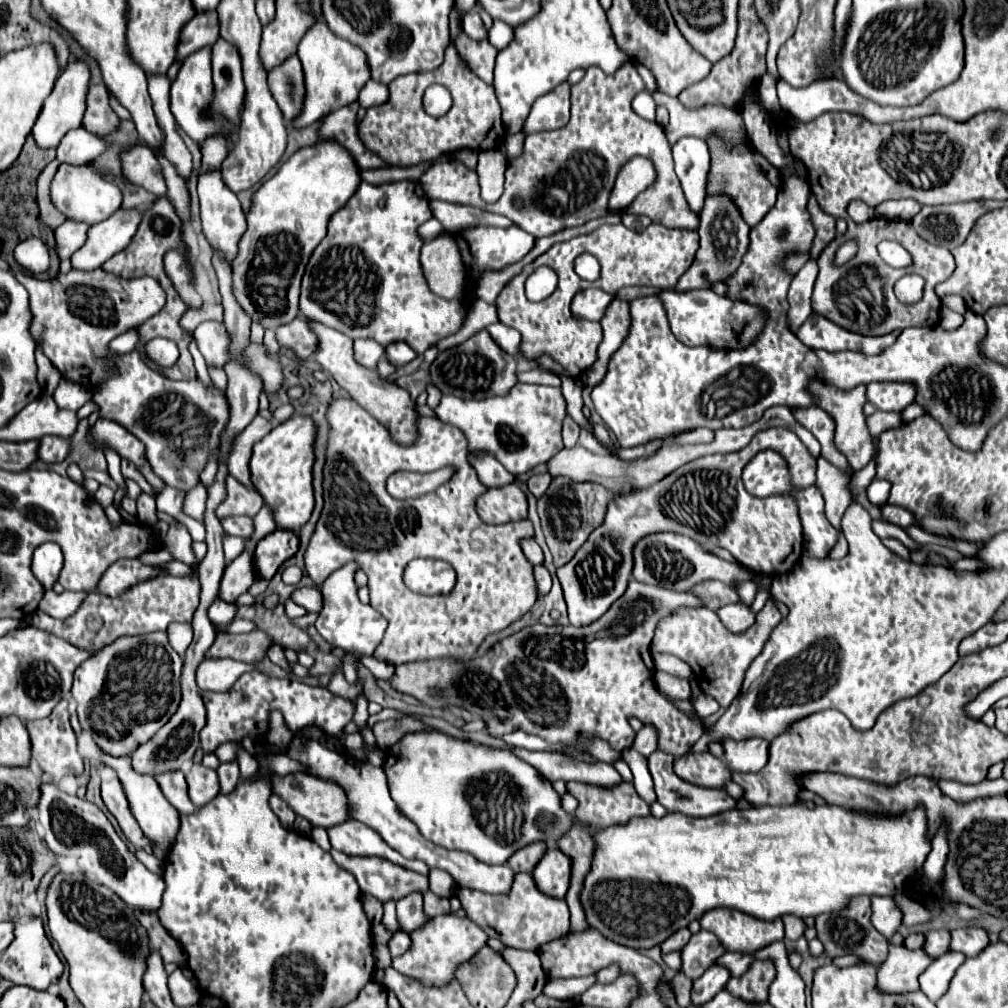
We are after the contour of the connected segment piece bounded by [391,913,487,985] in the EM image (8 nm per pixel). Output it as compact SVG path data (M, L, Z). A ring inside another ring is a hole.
M439 915L433 917L431 923L427 923L425 927L417 929L411 933L411 949L401 955L395 957L391 967L407 977L415 977L427 985L443 985L447 981L451 981L455 975L455 969L459 963L469 961L487 941L487 935L483 933L483 929L479 925L475 925L473 921L469 921L467 917L457 917L457 915Z

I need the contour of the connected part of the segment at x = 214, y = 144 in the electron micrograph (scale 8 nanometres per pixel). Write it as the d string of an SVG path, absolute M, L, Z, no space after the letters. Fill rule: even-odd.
M219 137L207 139L203 143L203 149L201 149L201 153L203 153L203 169L205 171L219 171L223 159L227 157L227 147L229 147L229 143L219 139Z

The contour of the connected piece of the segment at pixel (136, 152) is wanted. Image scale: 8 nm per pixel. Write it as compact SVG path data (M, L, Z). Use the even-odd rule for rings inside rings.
M131 145L129 151L121 153L121 161L123 161L123 173L131 183L145 187L157 197L167 195L163 171L159 167L157 157L151 153L151 149L141 145Z

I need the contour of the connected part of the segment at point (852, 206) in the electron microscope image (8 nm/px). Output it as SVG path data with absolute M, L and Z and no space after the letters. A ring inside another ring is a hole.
M854 200L849 203L847 212L852 218L855 217L858 222L863 221L863 215L866 213L866 220L872 219L875 216L875 209L867 206L865 203L859 200Z

